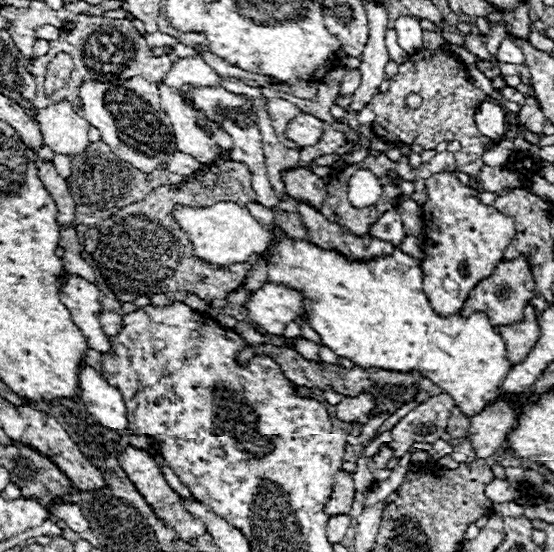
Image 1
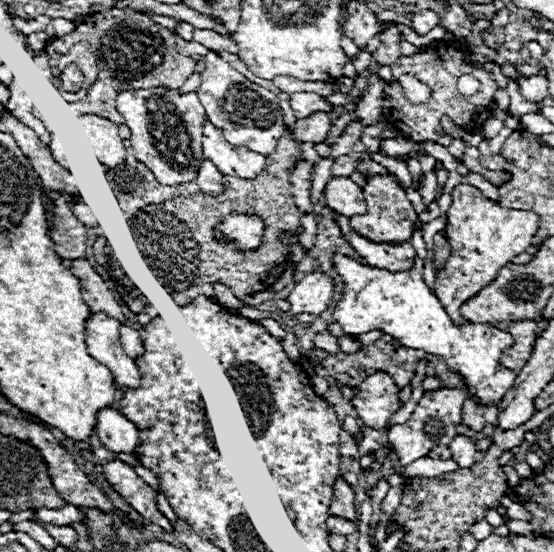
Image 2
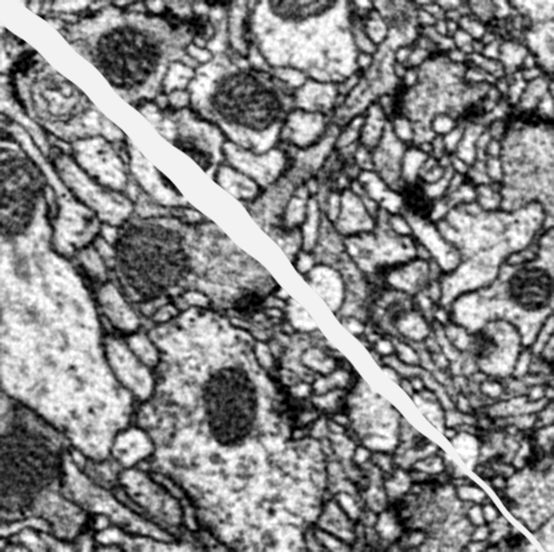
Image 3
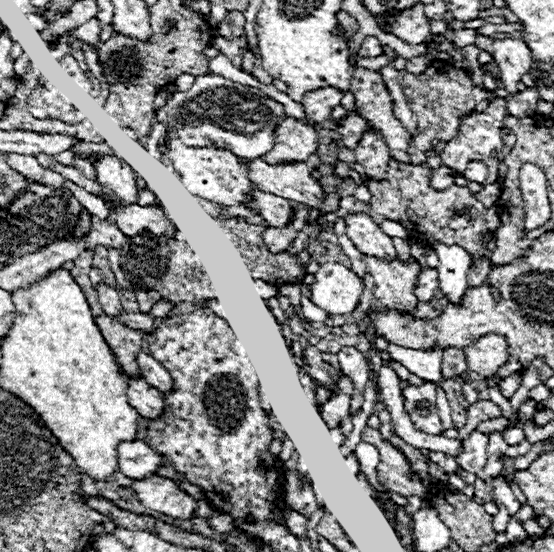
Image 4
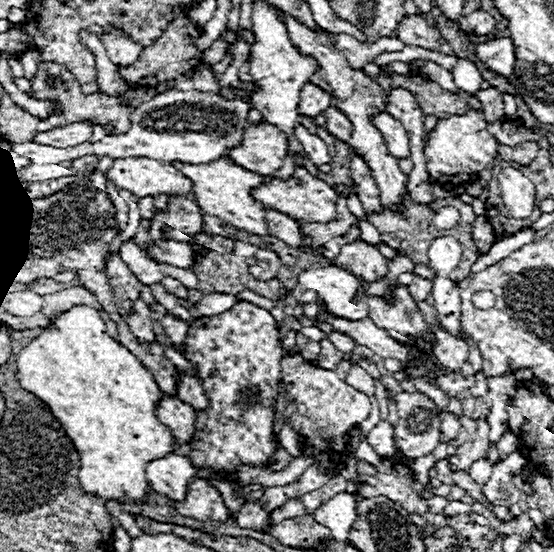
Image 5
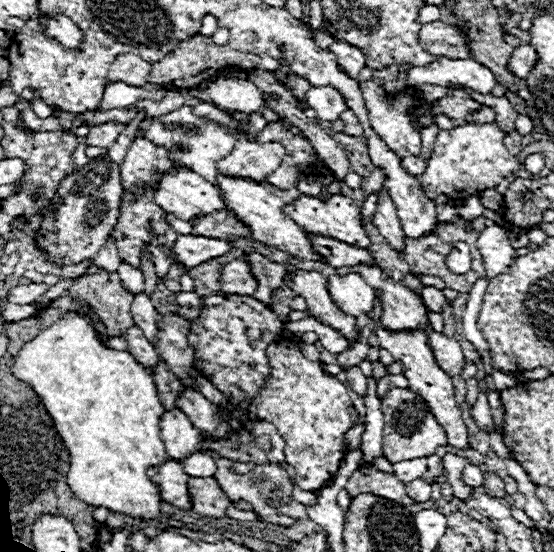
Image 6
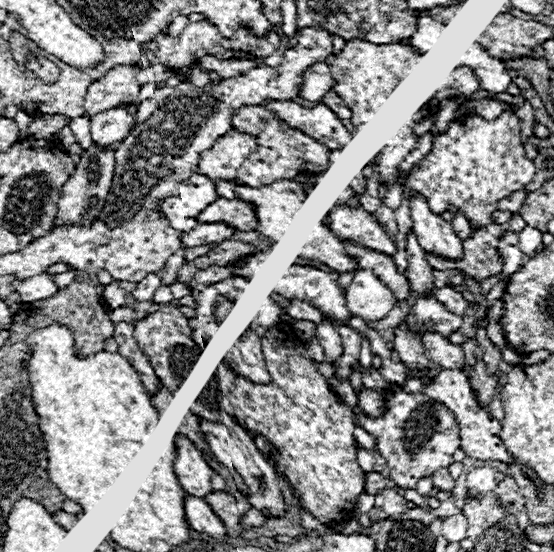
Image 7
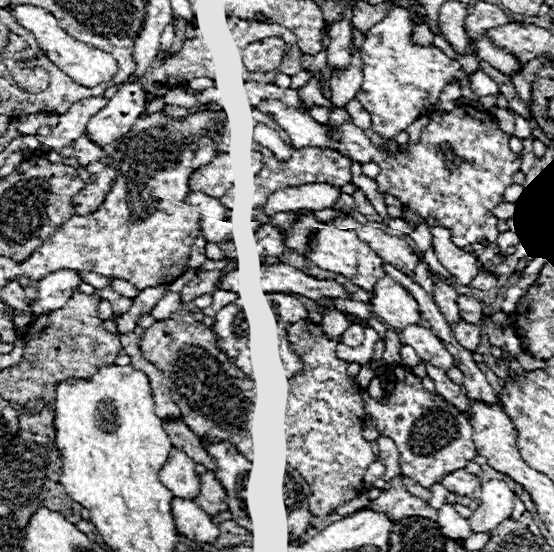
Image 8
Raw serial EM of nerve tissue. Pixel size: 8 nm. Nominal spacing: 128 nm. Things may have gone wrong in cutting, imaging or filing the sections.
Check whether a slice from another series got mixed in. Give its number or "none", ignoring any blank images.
none

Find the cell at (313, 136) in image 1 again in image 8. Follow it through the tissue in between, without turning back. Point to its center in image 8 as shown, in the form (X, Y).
(214, 180)

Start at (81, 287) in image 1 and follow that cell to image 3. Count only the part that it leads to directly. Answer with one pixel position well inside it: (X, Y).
(131, 371)

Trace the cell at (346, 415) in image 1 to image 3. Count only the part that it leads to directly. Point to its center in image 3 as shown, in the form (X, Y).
(373, 416)

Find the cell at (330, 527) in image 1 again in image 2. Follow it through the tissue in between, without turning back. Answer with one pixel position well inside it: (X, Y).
(334, 525)

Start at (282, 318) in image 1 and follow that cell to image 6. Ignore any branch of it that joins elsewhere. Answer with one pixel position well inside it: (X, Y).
(351, 293)

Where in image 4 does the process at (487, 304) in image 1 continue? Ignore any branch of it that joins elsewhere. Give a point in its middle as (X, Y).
(543, 295)

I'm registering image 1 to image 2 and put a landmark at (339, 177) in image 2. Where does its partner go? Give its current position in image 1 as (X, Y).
(316, 184)

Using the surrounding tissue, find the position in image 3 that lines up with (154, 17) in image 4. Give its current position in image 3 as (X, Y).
(155, 13)

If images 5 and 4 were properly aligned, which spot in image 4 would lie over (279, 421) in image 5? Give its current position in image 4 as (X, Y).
(257, 425)

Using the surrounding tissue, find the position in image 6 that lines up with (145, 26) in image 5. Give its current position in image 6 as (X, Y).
(154, 31)

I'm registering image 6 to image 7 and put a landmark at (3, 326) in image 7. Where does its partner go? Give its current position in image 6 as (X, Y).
(14, 330)

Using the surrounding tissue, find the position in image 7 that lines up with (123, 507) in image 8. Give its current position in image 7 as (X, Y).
(137, 513)

